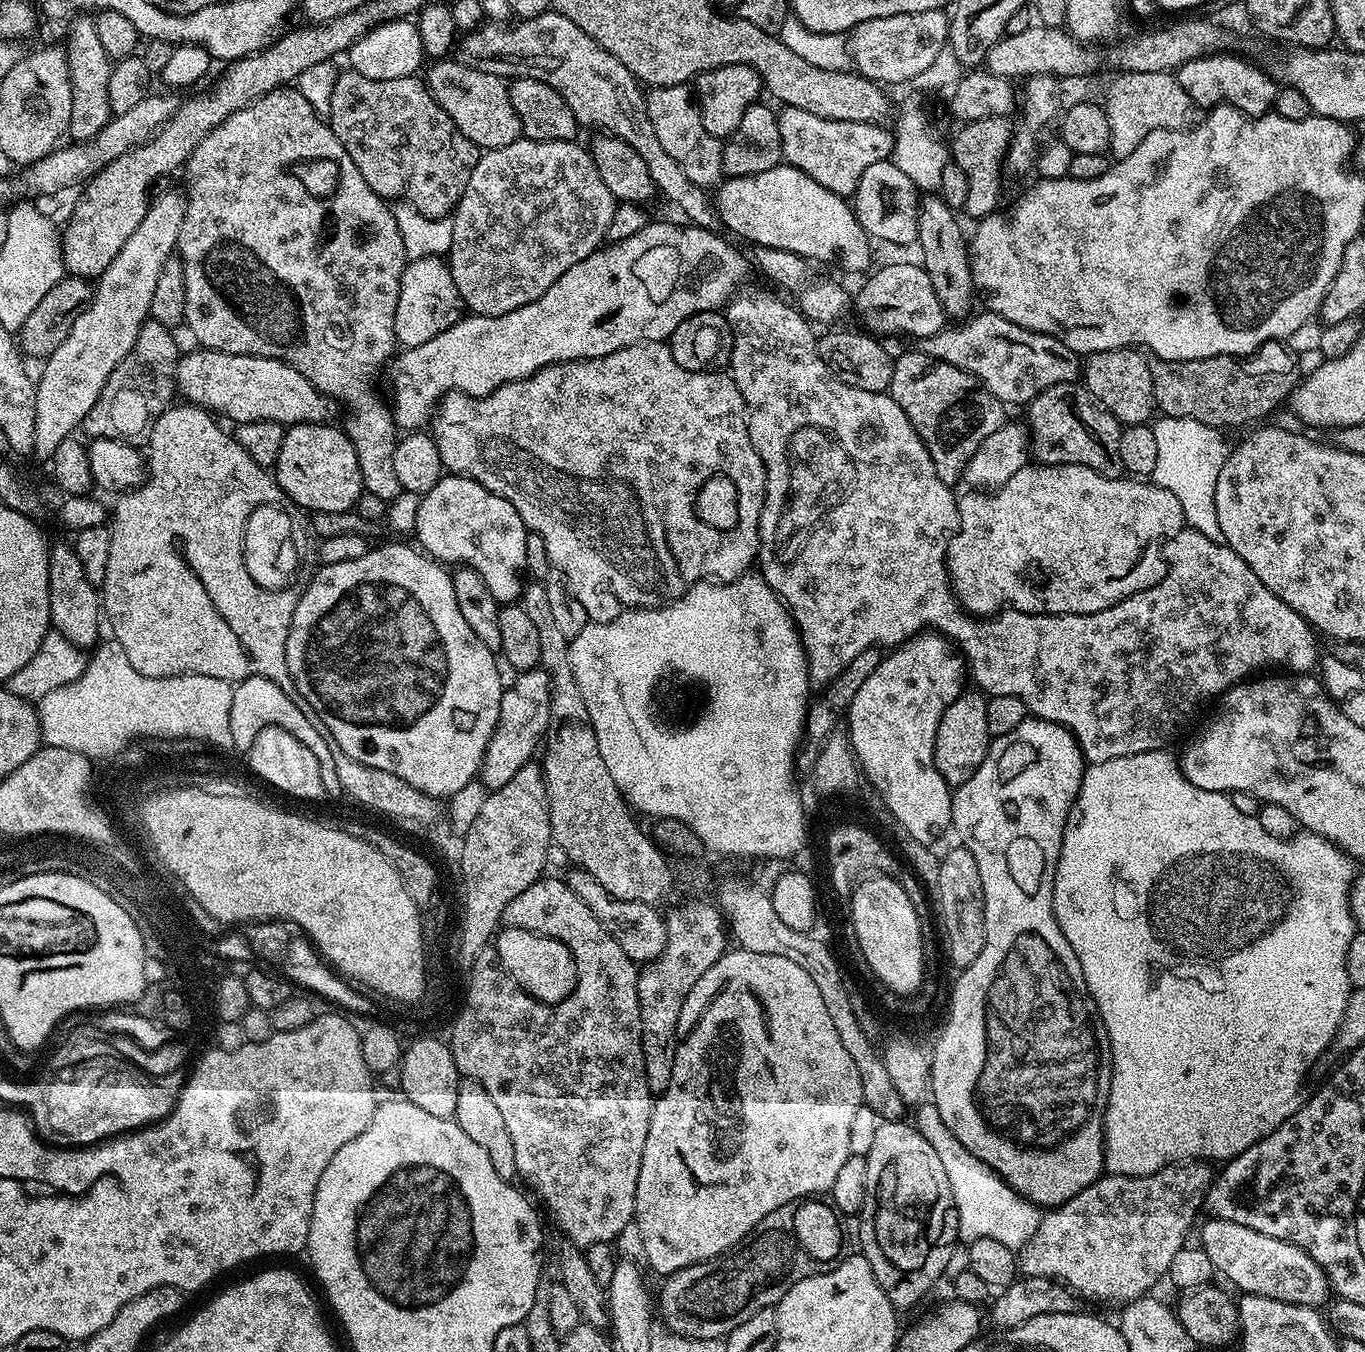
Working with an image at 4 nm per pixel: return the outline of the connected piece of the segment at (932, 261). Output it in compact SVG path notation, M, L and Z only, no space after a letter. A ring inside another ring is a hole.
M928 194L919 201L916 210L916 239L918 249L924 255L922 267L930 274L930 282L934 282L934 294L938 294L938 302L942 302L945 317L967 317L973 311L972 292L972 261L970 244L966 232L960 229L956 221L957 213L938 194ZM925 199L925 200L924 200ZM969 311L969 312L968 312ZM968 312L968 313L967 313Z

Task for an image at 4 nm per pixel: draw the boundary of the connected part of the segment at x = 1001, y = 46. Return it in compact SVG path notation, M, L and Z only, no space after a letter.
M1033 26L1022 34L1005 35L990 50L986 61L987 71L994 75L1015 78L1030 76L1086 76L1096 66L1096 50L1073 38L1063 27L1045 28Z

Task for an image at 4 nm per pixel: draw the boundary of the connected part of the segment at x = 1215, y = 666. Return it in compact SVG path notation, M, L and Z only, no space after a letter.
M740 294L727 305L728 325L732 327L732 359L730 375L744 399L748 418L750 442L754 442L754 450L764 463L764 505L760 515L760 554L758 572L764 577L776 595L784 601L785 608L792 614L792 621L800 632L800 641L808 659L808 683L813 689L823 690L862 654L862 650L870 650L877 646L899 646L905 644L912 636L918 636L925 630L935 630L947 636L966 661L967 671L979 691L988 696L1010 694L1020 696L1029 713L1037 720L1049 720L1061 724L1072 731L1078 742L1080 752L1088 764L1110 762L1110 758L1126 758L1130 754L1161 751L1180 732L1180 727L1199 710L1200 704L1207 700L1215 701L1224 695L1229 688L1247 681L1253 674L1261 670L1276 670L1279 664L1285 664L1292 674L1308 674L1317 667L1316 656L1317 633L1312 625L1301 618L1293 608L1288 608L1269 588L1262 586L1258 574L1234 554L1228 545L1206 538L1198 530L1185 526L1178 534L1167 541L1166 571L1155 586L1142 590L1138 594L1126 597L1112 604L1106 610L1086 614L1085 616L1043 616L1015 610L1001 610L987 618L980 618L967 613L956 601L952 593L952 583L948 580L948 543L960 530L960 506L957 493L942 478L938 478L938 470L934 470L934 462L930 462L930 454L918 438L914 426L910 426L910 418L894 402L888 392L871 392L858 390L846 382L842 382L822 362L816 349L817 333L812 333L813 325L800 313L799 307L787 304L784 300L775 300L772 296L744 296Z

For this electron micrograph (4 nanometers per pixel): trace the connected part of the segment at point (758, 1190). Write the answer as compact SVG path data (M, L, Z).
M737 947L736 952L732 951L725 951L724 955L718 958L718 962L714 962L714 966L710 966L710 970L706 970L706 974L702 974L702 978L698 978L698 982L694 982L694 990L690 990L690 994L686 994L686 1002L682 1002L682 1010L678 1018L678 1030L676 1031L678 1043L674 1054L674 1074L670 1074L670 1086L666 1086L666 1090L655 1097L650 1114L650 1130L646 1134L646 1146L642 1146L642 1166L638 1170L634 1222L640 1228L642 1253L644 1252L645 1258L648 1259L649 1266L654 1271L661 1272L661 1277L664 1278L686 1266L701 1264L710 1258L722 1255L729 1248L736 1247L754 1226L758 1226L758 1222L762 1222L762 1218L766 1218L766 1214L778 1210L778 1206L786 1206L786 1202L803 1200L813 1194L824 1194L832 1189L834 1177L838 1174L838 1170L845 1164L846 1158L852 1155L850 1150L850 1122L854 1118L854 1113L865 1104L862 1094L862 1078L858 1074L858 1066L854 1066L854 1058L850 1058L846 1046L842 1046L842 1038L838 1038L838 1030L834 1026L833 1020L830 1019L830 1013L826 1010L826 1002L822 1002L822 994L818 994L818 986L814 986L810 974L806 974L806 970L802 970L802 966L798 966L798 962L790 962L790 958L778 958L778 954L754 954L742 947Z

